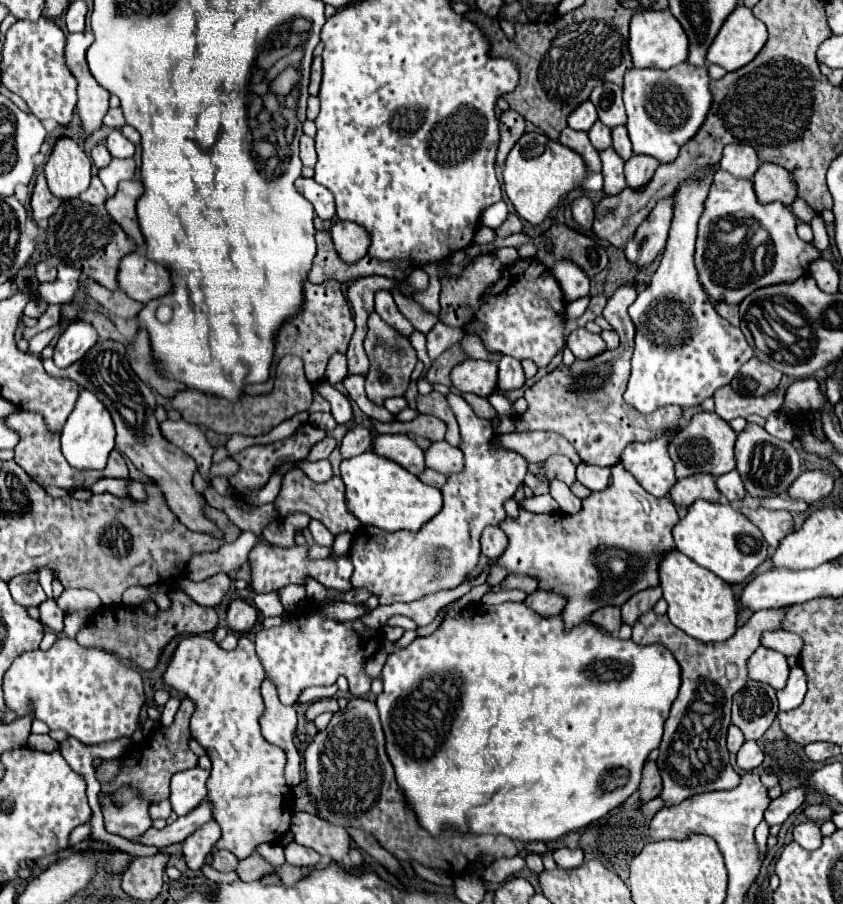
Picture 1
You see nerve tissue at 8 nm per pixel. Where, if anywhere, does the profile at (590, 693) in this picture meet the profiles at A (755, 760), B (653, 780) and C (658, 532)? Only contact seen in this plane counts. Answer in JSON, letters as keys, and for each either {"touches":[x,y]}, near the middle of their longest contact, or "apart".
{"A":"apart","B":{"touches":[641,776]},"C":{"touches":[573,626]}}

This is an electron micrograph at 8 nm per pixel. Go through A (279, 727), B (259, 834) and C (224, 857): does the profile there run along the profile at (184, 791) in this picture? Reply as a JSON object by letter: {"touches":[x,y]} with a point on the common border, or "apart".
{"A":"apart","B":{"touches":[205,785]},"C":"apart"}

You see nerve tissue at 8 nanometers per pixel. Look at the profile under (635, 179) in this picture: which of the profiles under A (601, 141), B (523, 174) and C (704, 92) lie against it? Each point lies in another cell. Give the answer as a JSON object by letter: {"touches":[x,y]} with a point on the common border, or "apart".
{"A":"apart","B":"apart","C":{"touches":[648,156]}}

